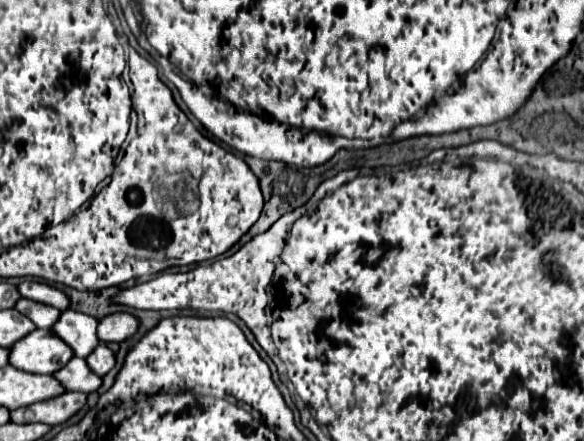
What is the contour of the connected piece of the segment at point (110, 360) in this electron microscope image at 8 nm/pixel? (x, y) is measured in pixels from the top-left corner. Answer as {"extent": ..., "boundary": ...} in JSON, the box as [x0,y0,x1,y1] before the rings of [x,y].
{"extent":[85,345,115,377],"boundary":[[[97,345],[97,349],[93,349],[93,351],[85,357],[85,361],[87,361],[87,367],[89,367],[93,373],[97,373],[99,377],[103,377],[103,375],[115,365],[115,355],[113,355],[113,351],[111,351],[109,347]]]}

